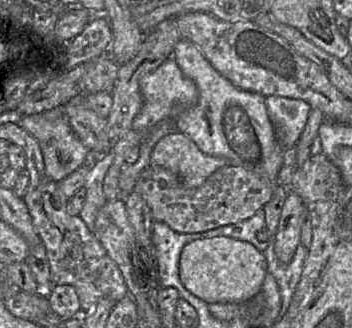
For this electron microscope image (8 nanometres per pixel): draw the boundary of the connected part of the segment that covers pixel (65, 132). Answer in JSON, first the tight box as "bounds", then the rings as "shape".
{"bounds":[17,107,90,182],"shape":[[[63,107],[42,114],[24,115],[17,123],[38,140],[46,173],[55,182],[60,182],[90,160],[90,150],[73,132],[66,118],[66,110],[62,110]]]}

